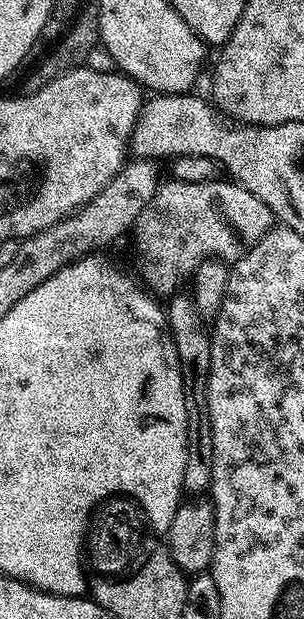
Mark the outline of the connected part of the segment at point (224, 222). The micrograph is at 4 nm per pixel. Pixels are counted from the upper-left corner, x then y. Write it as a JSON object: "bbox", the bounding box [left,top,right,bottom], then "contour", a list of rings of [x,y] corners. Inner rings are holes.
{"bbox":[132,178,275,298],"contour":[[[170,178],[159,183],[156,194],[148,206],[136,218],[132,229],[134,236],[134,264],[138,267],[137,275],[141,283],[155,297],[169,298],[179,291],[182,279],[193,277],[194,271],[205,260],[213,259],[233,262],[246,253],[249,248],[256,246],[264,234],[275,227],[273,214],[248,190],[226,178],[215,178],[208,182],[180,182]]]}

